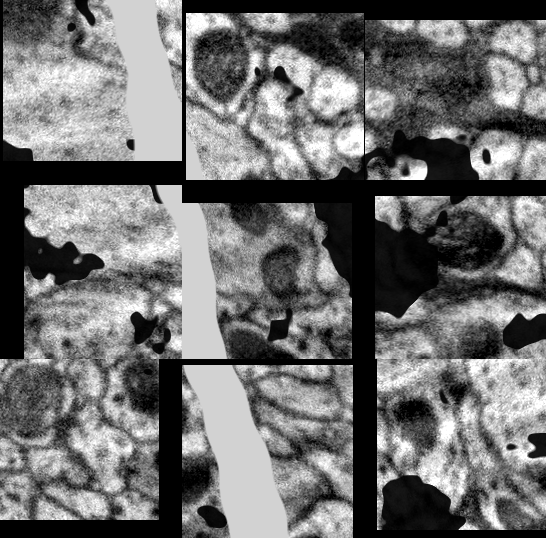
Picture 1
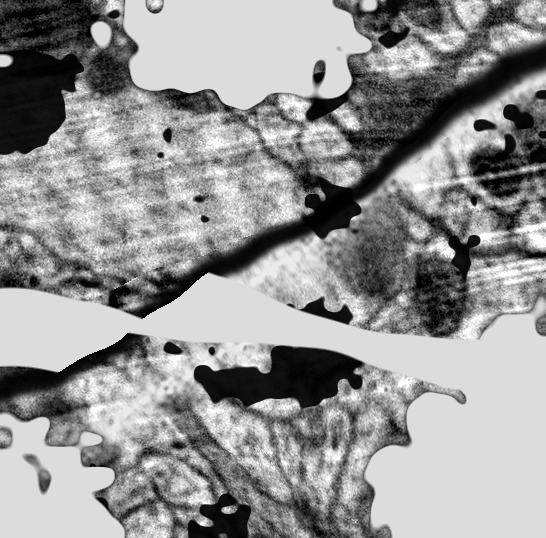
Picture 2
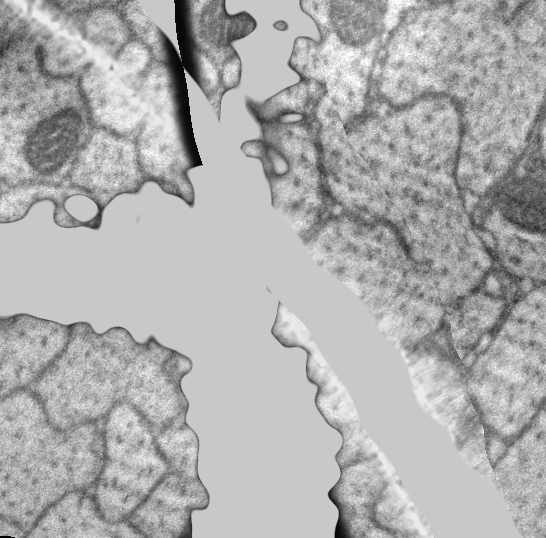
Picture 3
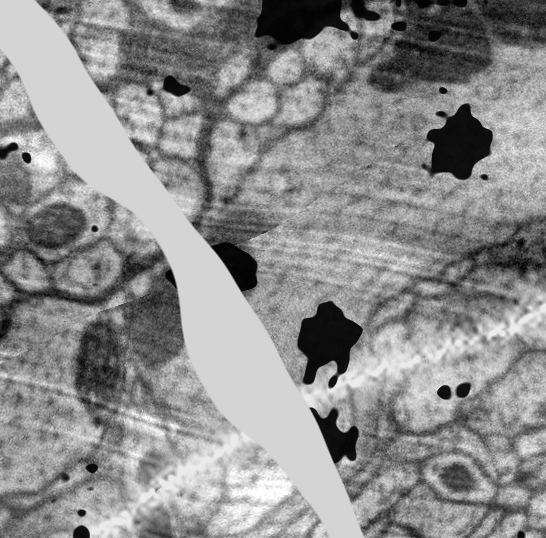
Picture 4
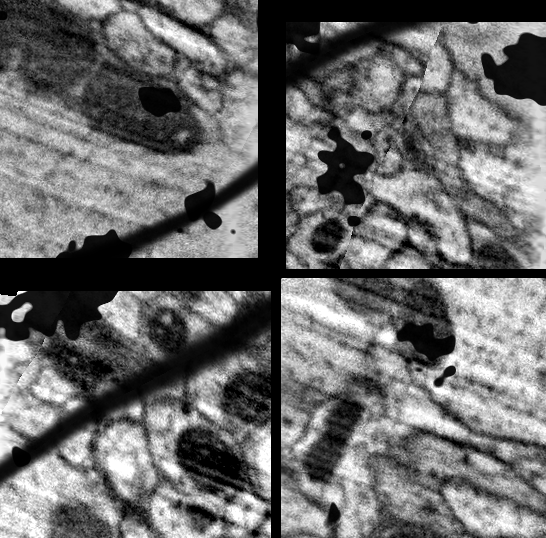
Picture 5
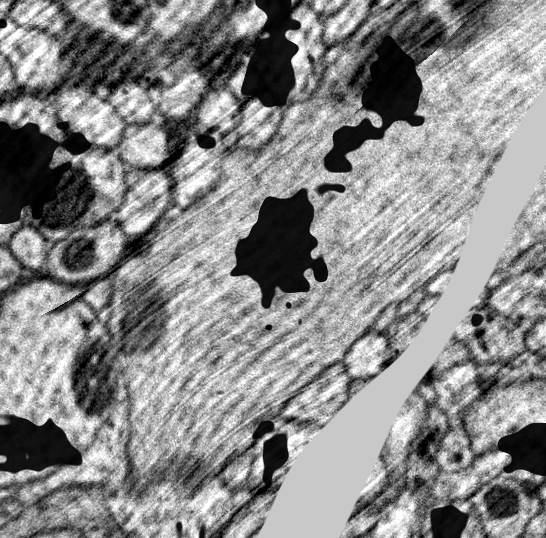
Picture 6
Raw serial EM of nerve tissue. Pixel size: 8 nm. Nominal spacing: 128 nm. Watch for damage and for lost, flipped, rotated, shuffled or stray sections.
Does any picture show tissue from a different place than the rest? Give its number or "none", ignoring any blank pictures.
3

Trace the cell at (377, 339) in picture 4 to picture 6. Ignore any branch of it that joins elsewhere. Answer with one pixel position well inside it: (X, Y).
(366, 358)

